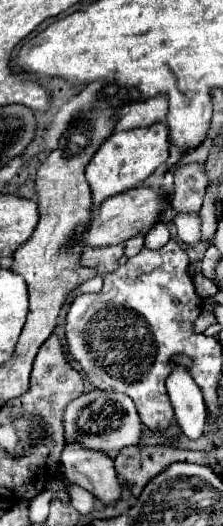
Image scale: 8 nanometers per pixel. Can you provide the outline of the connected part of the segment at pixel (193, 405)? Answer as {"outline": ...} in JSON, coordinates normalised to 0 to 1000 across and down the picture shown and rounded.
{"outline":[[[780,698],[744,717],[744,740],[780,774],[789,800],[843,835],[888,835],[924,808],[924,766],[897,736],[825,698]]]}

